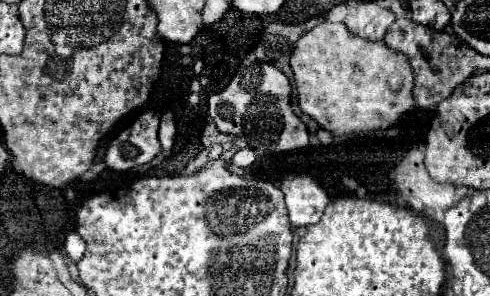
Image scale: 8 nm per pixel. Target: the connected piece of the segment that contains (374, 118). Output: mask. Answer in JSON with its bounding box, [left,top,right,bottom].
[290,21,416,135]

